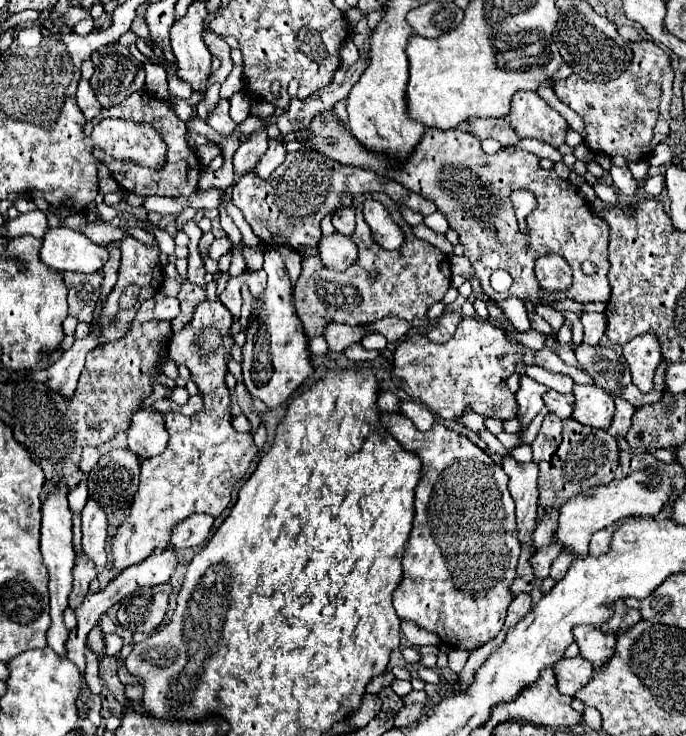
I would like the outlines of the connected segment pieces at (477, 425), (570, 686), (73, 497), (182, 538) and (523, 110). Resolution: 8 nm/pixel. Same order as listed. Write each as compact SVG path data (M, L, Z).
M470 408L460 416L460 422L468 428L468 430L472 430L472 432L478 432L478 430L484 430L484 416L480 416L480 414L476 414L476 412L472 412Z
M580 656L562 658L560 662L554 664L554 674L556 674L558 692L566 696L574 696L592 678L592 668L590 662Z
M84 472L82 478L80 478L80 486L74 488L68 496L70 500L70 510L72 512L80 512L80 508L86 504L86 498L88 498L88 474Z
M192 514L184 522L180 522L172 530L172 546L174 548L194 548L206 540L210 528L214 524L214 516L208 514Z
M522 92L522 100L512 100L510 126L520 138L538 138L558 148L564 142L568 124L536 92Z

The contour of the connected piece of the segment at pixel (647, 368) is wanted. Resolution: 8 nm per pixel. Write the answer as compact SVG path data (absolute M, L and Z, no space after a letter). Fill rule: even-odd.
M642 334L632 338L628 344L624 344L622 356L630 366L632 384L638 386L642 392L650 392L654 372L664 362L660 352L660 342L656 340L656 336Z

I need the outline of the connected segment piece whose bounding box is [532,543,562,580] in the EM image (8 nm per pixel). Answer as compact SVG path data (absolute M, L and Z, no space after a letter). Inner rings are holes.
M556 543L548 544L544 546L542 550L538 548L532 556L532 570L534 570L534 576L538 580L544 580L550 572L550 564L554 562L554 558L559 556L562 552L561 546L558 546Z

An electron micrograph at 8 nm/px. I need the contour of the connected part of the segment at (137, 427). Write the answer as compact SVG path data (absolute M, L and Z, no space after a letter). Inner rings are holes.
M142 408L132 416L126 430L128 448L140 456L140 460L164 452L168 446L168 432L164 428L164 416L154 408Z

